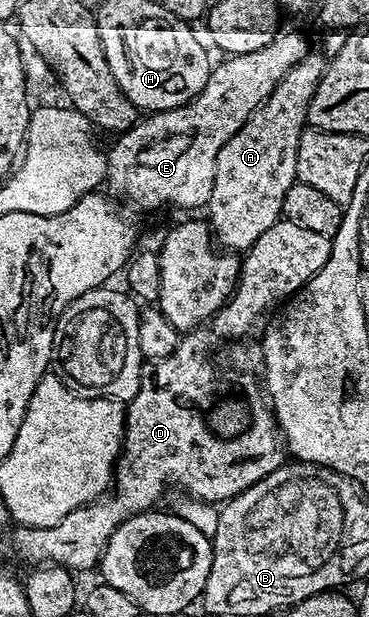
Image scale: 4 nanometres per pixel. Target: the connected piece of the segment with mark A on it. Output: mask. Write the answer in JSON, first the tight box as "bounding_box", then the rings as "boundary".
{"bounding_box":[206,51,325,251],"boundary":[[[312,51],[297,65],[290,67],[290,71],[286,71],[278,87],[274,87],[272,94],[264,100],[264,104],[253,111],[244,126],[228,140],[226,147],[218,151],[214,187],[206,206],[206,221],[213,238],[225,250],[247,251],[258,239],[258,235],[262,235],[262,231],[270,231],[270,227],[281,220],[282,199],[286,199],[286,191],[290,191],[290,187],[297,182],[298,143],[300,136],[306,131],[308,104],[322,79],[325,64],[325,58],[320,58],[316,51]]]}

